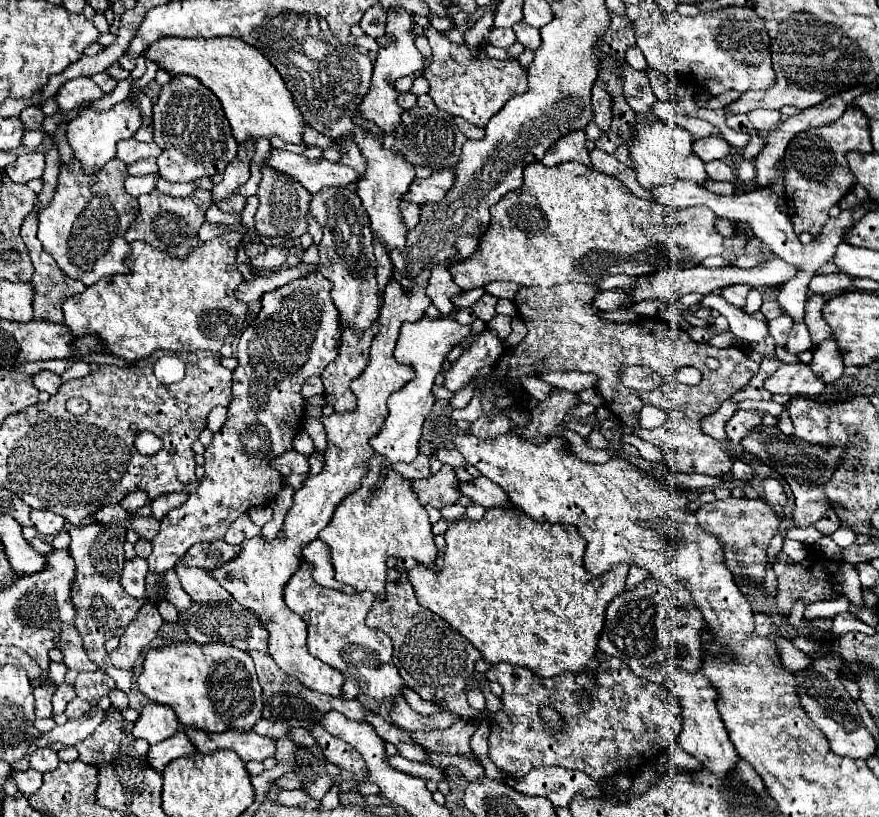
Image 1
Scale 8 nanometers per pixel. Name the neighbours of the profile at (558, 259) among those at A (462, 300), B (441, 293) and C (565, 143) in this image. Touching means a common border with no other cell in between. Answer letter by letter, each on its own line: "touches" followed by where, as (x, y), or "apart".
A: touches (471, 289)
B: touches (453, 278)
C: touches (565, 161)

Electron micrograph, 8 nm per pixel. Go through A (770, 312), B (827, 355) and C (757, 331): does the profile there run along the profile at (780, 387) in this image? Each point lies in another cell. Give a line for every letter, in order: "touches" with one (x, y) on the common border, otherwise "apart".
A: apart
B: touches (817, 375)
C: apart

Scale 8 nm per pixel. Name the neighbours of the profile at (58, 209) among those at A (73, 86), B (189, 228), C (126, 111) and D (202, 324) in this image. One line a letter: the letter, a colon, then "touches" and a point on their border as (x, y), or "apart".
A: apart
B: touches (131, 222)
C: touches (95, 172)
D: touches (118, 273)

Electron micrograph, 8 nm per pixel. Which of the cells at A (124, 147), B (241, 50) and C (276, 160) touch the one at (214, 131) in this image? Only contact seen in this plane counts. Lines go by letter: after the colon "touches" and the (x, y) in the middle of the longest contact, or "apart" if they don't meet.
A: touches (159, 147)
B: touches (217, 99)
C: apart

